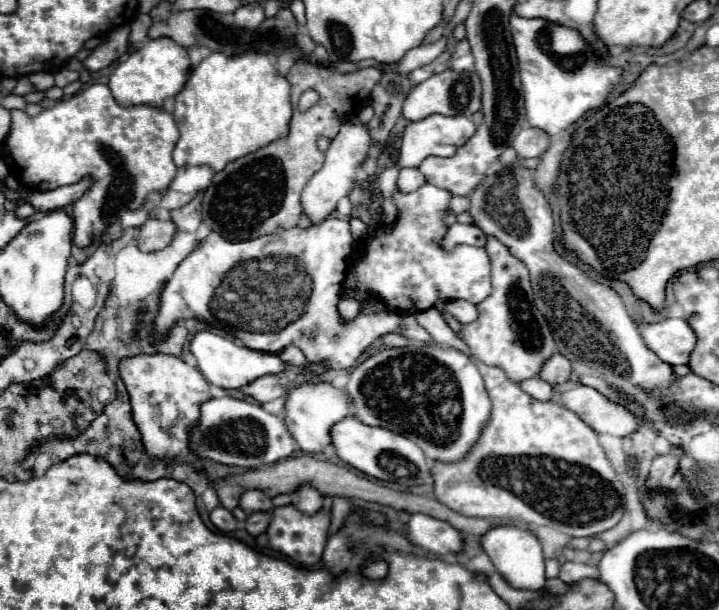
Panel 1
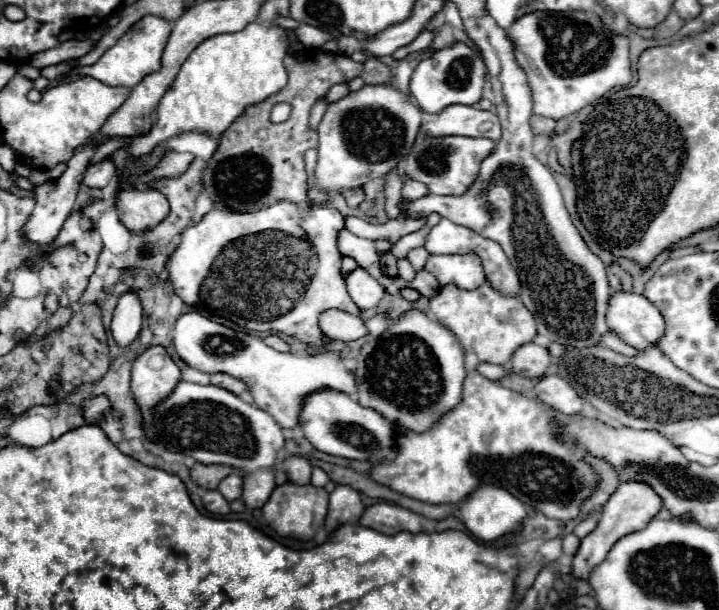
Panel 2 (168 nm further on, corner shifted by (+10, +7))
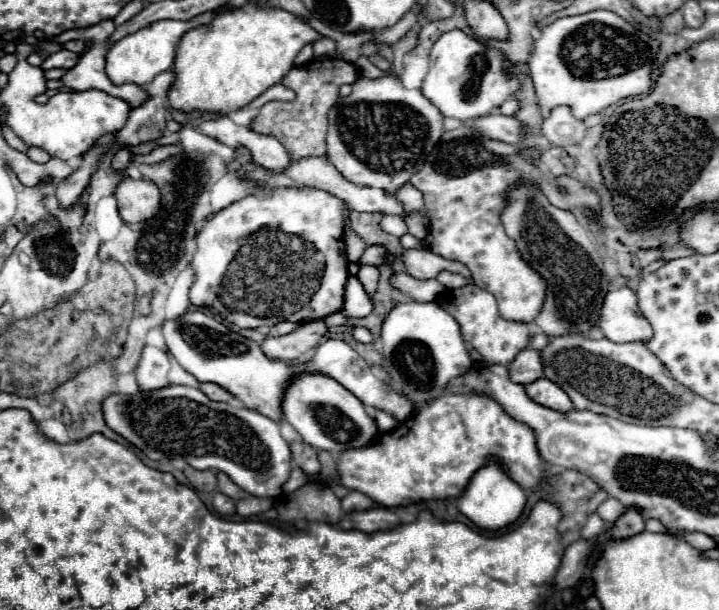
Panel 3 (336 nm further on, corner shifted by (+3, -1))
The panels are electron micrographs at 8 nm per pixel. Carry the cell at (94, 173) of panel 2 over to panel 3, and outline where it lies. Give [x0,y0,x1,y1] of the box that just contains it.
[113,147,131,169]

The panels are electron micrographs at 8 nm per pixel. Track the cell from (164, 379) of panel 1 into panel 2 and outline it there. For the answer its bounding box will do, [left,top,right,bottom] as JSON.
[132,345,182,409]

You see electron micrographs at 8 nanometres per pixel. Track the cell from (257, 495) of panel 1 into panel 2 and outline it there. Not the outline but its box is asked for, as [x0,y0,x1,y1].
[218,473,244,501]

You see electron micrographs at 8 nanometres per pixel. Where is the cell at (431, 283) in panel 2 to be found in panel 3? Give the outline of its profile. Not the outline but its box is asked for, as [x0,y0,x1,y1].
[403,247,472,280]

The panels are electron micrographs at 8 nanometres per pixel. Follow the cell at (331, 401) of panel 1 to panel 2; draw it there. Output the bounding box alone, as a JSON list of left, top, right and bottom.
[174,311,356,429]

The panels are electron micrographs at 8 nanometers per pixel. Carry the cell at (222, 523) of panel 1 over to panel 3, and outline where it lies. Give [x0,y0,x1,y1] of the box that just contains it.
[213,493,235,515]

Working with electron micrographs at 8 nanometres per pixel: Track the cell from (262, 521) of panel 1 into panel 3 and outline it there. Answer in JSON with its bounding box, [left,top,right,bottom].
[103,385,291,497]

